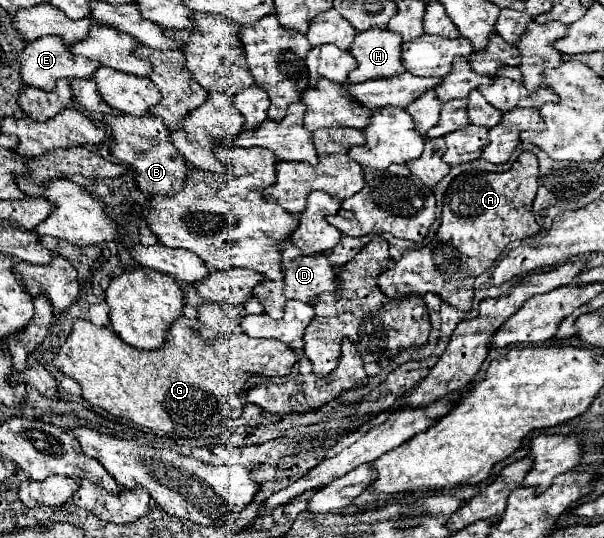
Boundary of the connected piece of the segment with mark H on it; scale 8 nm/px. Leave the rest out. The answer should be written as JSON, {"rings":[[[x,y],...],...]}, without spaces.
{"rings":[[[380,27],[356,33],[348,51],[358,61],[358,67],[348,73],[348,81],[362,83],[364,79],[394,77],[404,73],[406,69],[400,57],[400,43],[400,35]]]}

